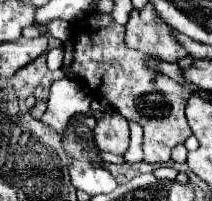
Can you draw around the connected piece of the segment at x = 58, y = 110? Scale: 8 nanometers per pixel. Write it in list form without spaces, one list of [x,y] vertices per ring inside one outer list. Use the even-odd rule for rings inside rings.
[[[68,78],[58,80],[50,88],[48,108],[42,116],[42,122],[46,126],[52,126],[54,130],[62,132],[64,124],[74,114],[88,114],[90,112],[90,102],[92,102],[90,92],[82,92],[76,82],[68,80]]]

